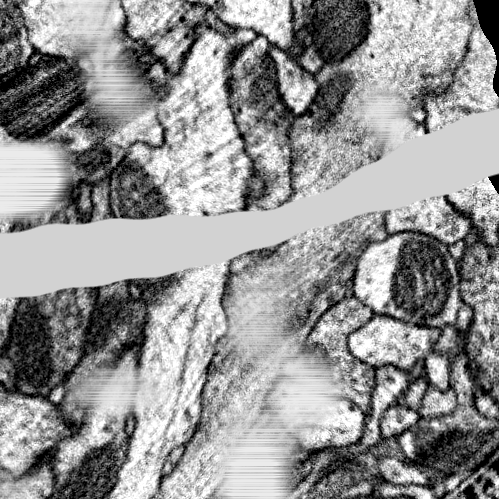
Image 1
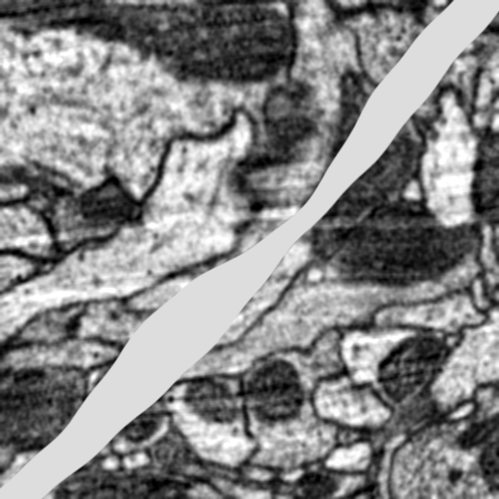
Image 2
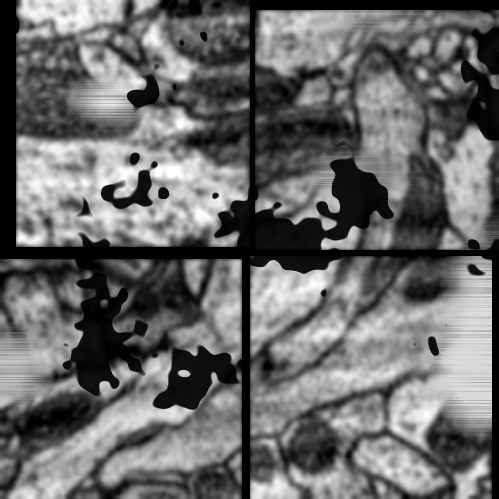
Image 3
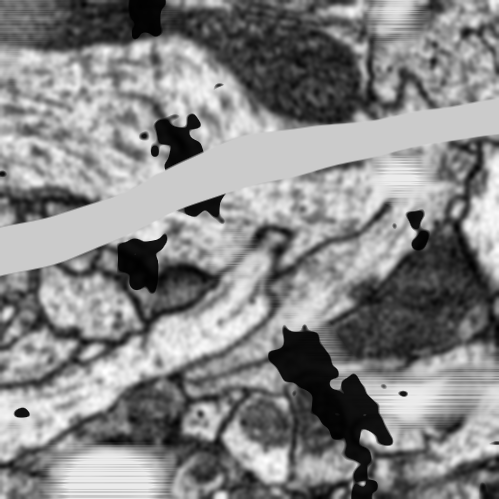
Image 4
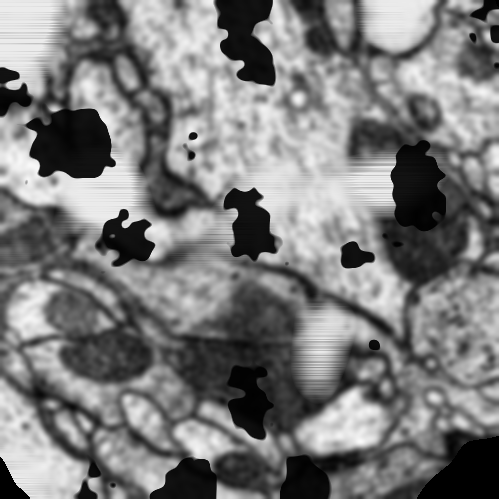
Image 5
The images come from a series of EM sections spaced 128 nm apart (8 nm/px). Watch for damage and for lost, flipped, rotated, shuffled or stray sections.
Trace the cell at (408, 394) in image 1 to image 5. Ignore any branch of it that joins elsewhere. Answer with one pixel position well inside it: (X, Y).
(87, 374)

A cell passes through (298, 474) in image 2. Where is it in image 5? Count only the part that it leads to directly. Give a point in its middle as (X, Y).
(14, 364)

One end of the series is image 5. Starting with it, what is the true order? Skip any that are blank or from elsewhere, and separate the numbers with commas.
5, 4, 2, 3, 1

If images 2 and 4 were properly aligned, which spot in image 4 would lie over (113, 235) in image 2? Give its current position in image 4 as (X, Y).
(184, 295)

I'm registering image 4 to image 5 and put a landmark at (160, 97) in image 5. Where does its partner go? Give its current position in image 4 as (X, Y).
(108, 261)

